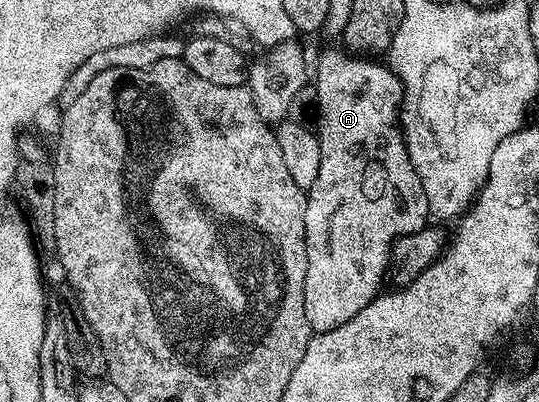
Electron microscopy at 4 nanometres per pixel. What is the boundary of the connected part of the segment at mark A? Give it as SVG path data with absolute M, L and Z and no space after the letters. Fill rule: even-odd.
M331 50L315 62L315 85L317 87L318 98L315 109L315 133L319 140L321 155L319 156L319 176L315 176L315 184L305 195L305 247L307 248L307 276L305 277L305 307L307 308L307 320L310 331L322 334L328 330L339 328L339 324L347 324L371 300L382 293L384 282L387 282L387 271L389 268L389 257L393 249L393 243L398 238L414 234L424 230L430 221L429 205L427 196L423 192L423 184L415 172L415 168L409 159L409 153L405 147L405 136L401 132L399 121L399 111L401 109L401 97L405 94L405 89L401 87L401 79L393 73L388 65L380 66L377 62L364 62L364 57L350 56L348 53L340 54L337 50Z

